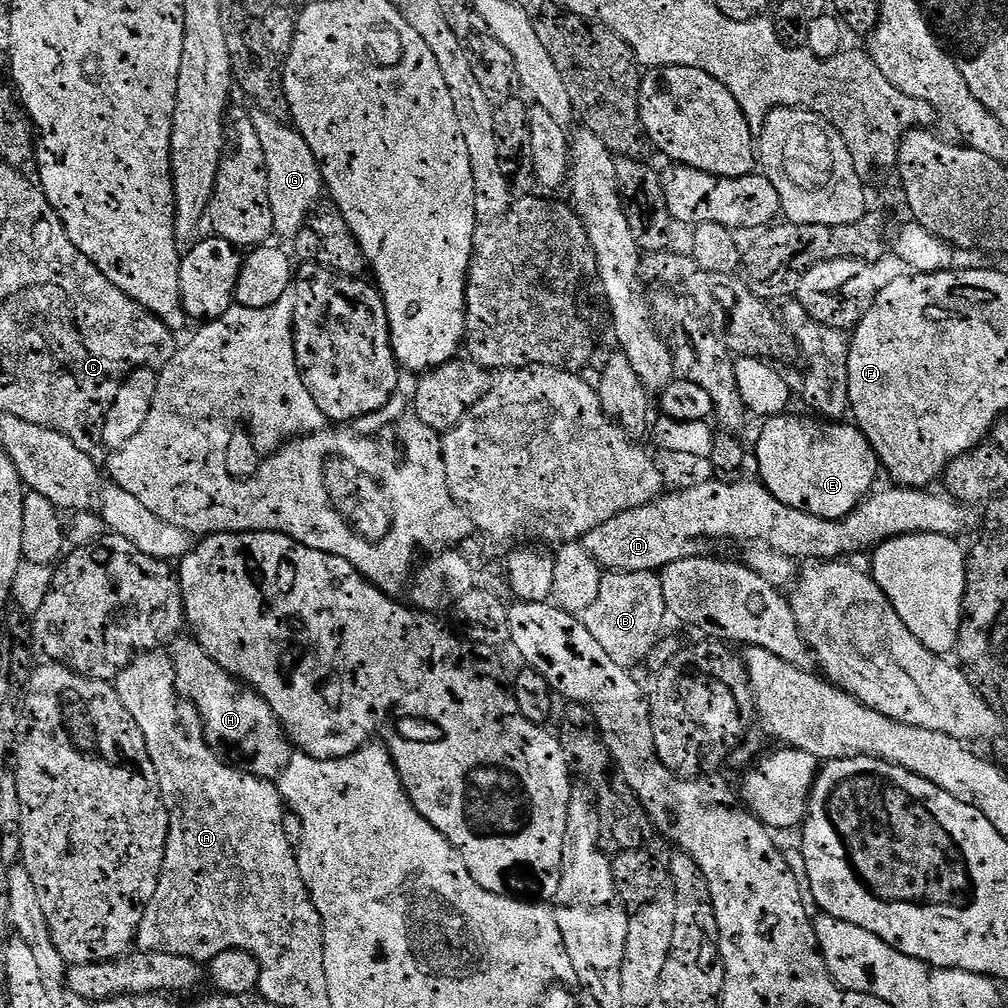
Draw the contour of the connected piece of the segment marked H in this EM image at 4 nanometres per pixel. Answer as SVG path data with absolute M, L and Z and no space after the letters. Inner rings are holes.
M177 635L171 644L170 655L177 689L186 700L188 695L189 702L193 704L189 705L200 716L205 740L217 749L229 748L232 752L241 752L248 759L247 771L255 776L279 777L292 759L294 748L285 736L284 727L280 725L274 710L270 710L268 703L253 688L222 670L222 666L218 666L218 662L214 662L214 658L210 658L210 654L206 654L206 650L202 650L191 635Z

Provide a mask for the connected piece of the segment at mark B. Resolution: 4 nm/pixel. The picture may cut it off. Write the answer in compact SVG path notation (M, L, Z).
M615 570L601 575L598 598L594 598L592 605L583 612L582 619L586 630L594 634L598 646L602 646L602 650L606 650L606 654L610 654L614 662L618 662L623 668L631 669L632 664L638 663L655 646L656 635L659 634L664 620L666 621L659 575L656 572L618 572Z

